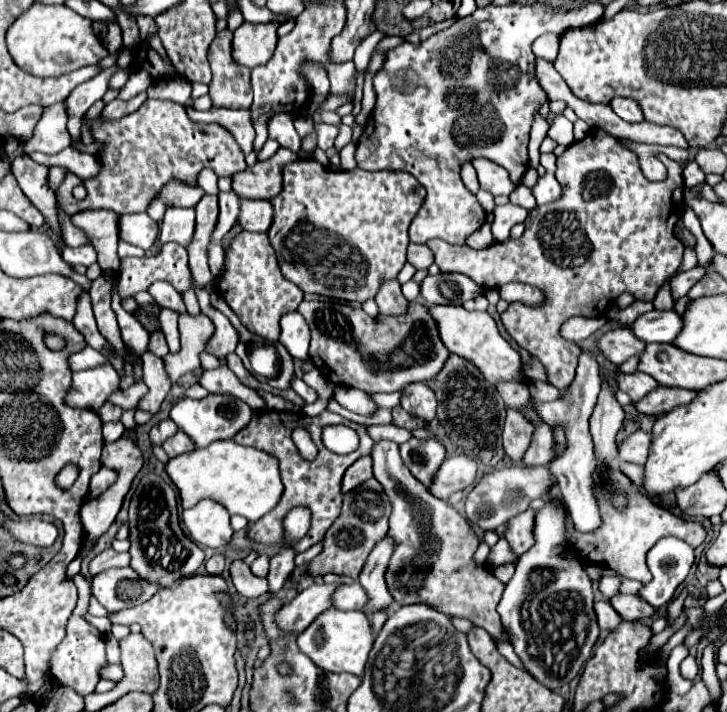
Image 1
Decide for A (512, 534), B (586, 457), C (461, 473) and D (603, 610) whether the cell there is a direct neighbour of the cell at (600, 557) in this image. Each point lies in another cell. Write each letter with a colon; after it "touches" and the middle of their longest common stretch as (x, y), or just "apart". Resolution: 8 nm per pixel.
A: apart
B: touches (600, 516)
C: apart
D: apart

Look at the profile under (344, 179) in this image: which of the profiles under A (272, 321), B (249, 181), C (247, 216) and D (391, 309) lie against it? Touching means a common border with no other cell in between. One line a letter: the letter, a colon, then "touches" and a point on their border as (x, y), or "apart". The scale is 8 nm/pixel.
A: touches (278, 265)
B: touches (282, 178)
C: touches (273, 216)
D: touches (381, 284)

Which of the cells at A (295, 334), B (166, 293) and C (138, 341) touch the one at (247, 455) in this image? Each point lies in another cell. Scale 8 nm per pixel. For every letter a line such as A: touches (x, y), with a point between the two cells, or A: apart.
A: apart
B: apart
C: apart

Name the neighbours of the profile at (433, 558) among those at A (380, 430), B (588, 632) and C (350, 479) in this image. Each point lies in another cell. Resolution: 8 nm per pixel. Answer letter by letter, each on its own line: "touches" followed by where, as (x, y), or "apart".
A: touches (388, 440)
B: touches (500, 615)
C: touches (372, 465)

